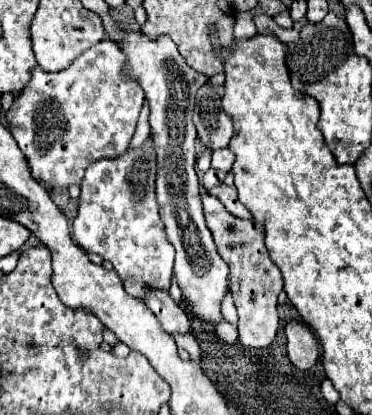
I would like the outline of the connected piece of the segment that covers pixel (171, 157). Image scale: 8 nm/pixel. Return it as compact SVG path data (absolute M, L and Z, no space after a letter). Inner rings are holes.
M120 27L120 31L124 33L124 45L120 45L120 49L128 57L126 73L130 73L138 79L138 83L142 85L142 89L146 93L146 99L150 101L150 127L152 127L154 149L156 149L156 155L158 155L156 197L158 197L158 203L160 203L160 217L166 225L166 237L176 249L174 273L176 273L178 285L182 289L182 295L186 297L186 301L188 301L190 309L196 313L196 317L206 327L218 325L218 323L222 323L220 303L222 303L224 295L228 293L228 271L230 269L228 269L228 265L224 265L222 257L218 255L216 245L212 241L212 233L208 231L206 221L204 221L202 201L200 201L200 181L198 181L198 175L194 171L194 165L196 165L196 149L194 149L196 129L194 129L194 123L192 123L196 91L204 83L208 83L208 77L186 65L186 61L178 53L178 49L176 49L176 45L172 43L170 37L160 37L158 41L150 41L144 33L130 33L130 31L124 31L122 27Z

